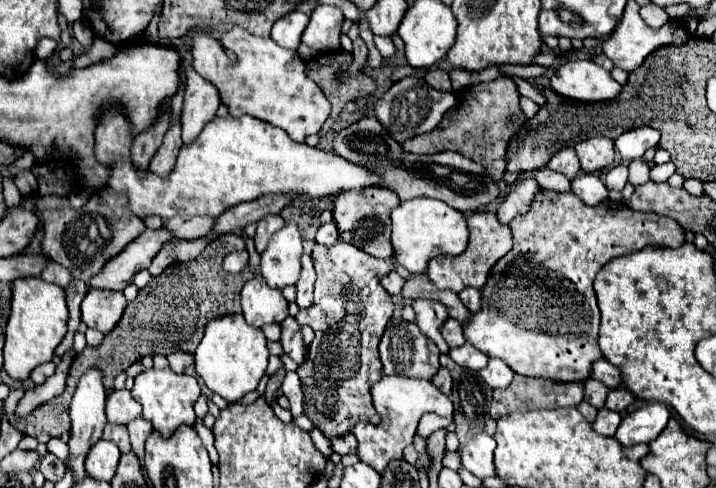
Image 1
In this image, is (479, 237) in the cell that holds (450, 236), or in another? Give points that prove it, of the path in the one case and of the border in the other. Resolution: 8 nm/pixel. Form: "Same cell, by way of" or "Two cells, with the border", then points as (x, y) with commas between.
Two cells, with the border (426, 272), (428, 263), (434, 257), (438, 255), (459, 255), (466, 250), (469, 241), (466, 215)

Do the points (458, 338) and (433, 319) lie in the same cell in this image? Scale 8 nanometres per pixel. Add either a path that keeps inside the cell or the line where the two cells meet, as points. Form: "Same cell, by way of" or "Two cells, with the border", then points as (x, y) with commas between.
Two cells, with the border (450, 318), (444, 323), (444, 326), (441, 328), (441, 334), (442, 337), (446, 340), (446, 343), (451, 348)

